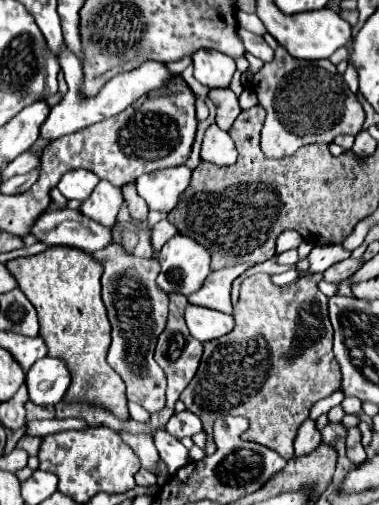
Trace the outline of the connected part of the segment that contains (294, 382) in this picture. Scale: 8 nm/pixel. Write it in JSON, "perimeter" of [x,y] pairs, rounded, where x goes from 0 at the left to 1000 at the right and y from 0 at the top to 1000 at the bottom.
{"perimeter":[[[818,541],[786,556],[728,568],[712,560],[707,545],[660,545],[633,564],[633,592],[617,604],[617,651],[565,675],[538,679],[538,703],[507,758],[480,774],[475,794],[496,814],[528,826],[538,853],[549,861],[544,901],[570,893],[559,842],[586,822],[639,822],[660,834],[660,846],[639,857],[644,873],[670,873],[697,885],[723,889],[749,909],[776,905],[776,865],[786,846],[813,830],[818,810],[834,794],[865,786],[897,770],[902,739],[876,699],[876,644],[865,636],[865,588],[839,572],[850,541]]]}

